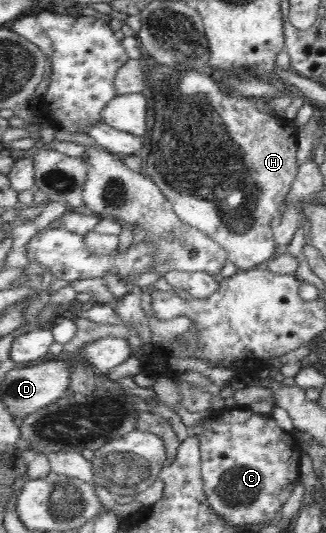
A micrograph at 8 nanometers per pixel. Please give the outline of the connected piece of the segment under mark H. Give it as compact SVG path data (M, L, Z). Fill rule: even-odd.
M145 56L145 60L145 85L153 91L155 103L150 108L154 110L154 117L157 121L154 123L155 127L153 127L153 149L151 149L151 155L149 155L142 172L149 176L155 182L155 185L159 187L161 193L171 201L171 207L181 221L193 226L195 229L201 230L201 233L208 235L225 249L228 253L228 259L238 268L237 273L254 269L259 263L273 258L278 251L275 247L271 221L282 214L281 209L286 205L286 195L289 193L298 173L296 154L298 141L294 120L275 118L275 116L261 112L255 105L257 102L263 100L261 98L243 97L242 95L233 95L232 93L221 91L217 82L213 81L210 75L201 75L201 73L195 70L187 69L177 71L173 65L163 65L153 62L148 56Z

